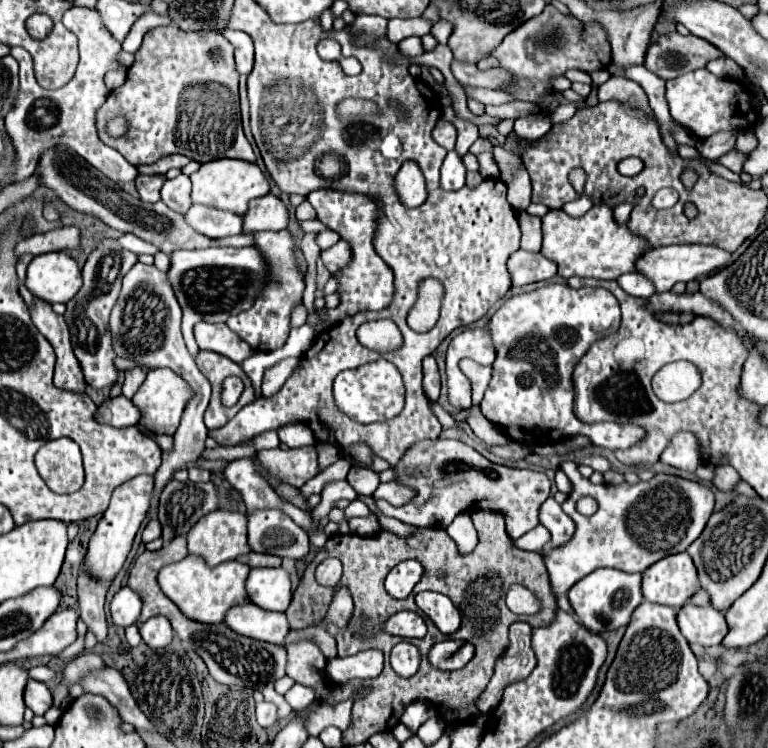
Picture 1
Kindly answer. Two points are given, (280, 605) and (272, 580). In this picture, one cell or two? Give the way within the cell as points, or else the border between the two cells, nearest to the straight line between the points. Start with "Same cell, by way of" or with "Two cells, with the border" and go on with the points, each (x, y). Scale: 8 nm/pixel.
Same cell, by way of (270, 594)

